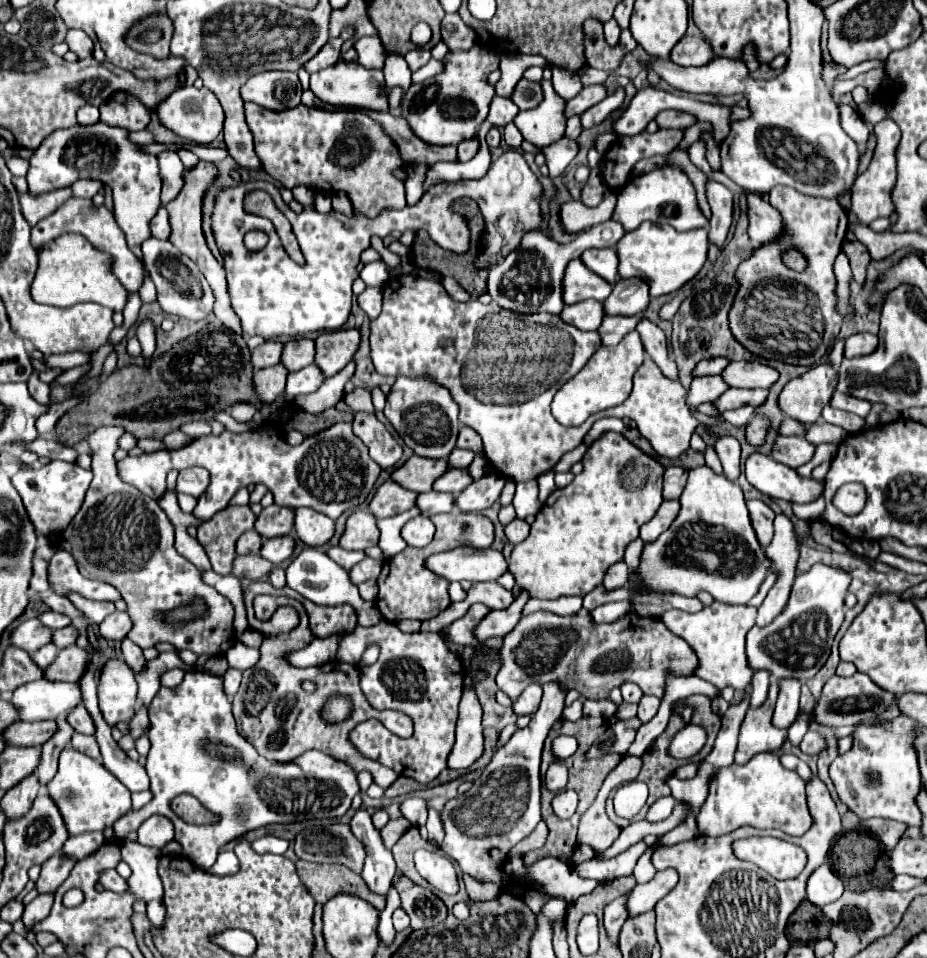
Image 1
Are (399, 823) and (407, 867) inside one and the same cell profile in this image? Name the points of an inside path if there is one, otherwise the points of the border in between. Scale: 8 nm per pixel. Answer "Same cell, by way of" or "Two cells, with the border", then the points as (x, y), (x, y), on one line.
Two cells, with the border (390, 851), (394, 847), (394, 844), (396, 844), (396, 842), (413, 825)

